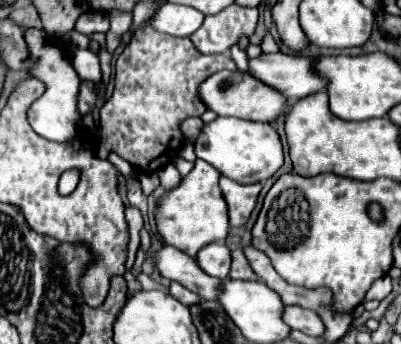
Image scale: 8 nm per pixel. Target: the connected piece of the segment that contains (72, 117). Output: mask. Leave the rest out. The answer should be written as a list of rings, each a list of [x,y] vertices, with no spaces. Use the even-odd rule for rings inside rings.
[[[29,27],[24,31],[24,36],[26,36],[32,58],[36,58],[36,66],[30,70],[30,74],[38,74],[36,78],[46,84],[46,92],[28,110],[28,122],[42,138],[68,142],[76,136],[82,122],[82,116],[78,114],[78,108],[76,108],[80,78],[76,70],[72,68],[68,56],[64,56],[64,50],[48,42],[48,34],[44,30]]]

